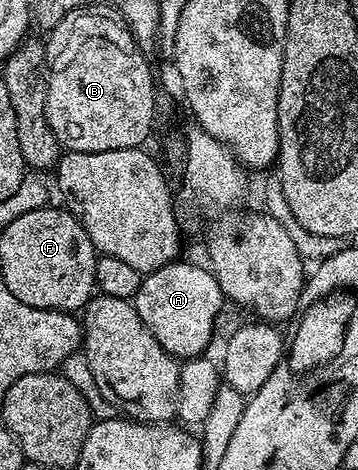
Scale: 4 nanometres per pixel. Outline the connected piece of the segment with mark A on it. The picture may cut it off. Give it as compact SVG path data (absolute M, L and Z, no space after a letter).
M184 260L171 262L153 273L144 275L139 286L139 292L133 299L136 311L139 312L144 326L155 336L167 353L179 360L200 357L206 351L204 349L213 336L219 312L223 304L225 305L225 297L222 289L219 288L218 281L215 280L208 267L202 266L184 262Z

